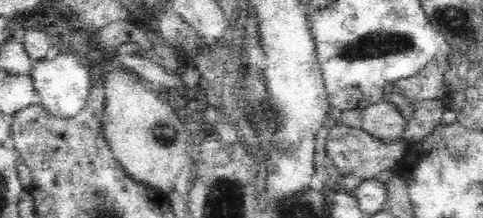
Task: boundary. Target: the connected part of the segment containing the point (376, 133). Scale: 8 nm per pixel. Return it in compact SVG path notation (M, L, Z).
M384 96L378 103L361 109L360 124L362 130L384 142L403 139L408 125L400 110Z

